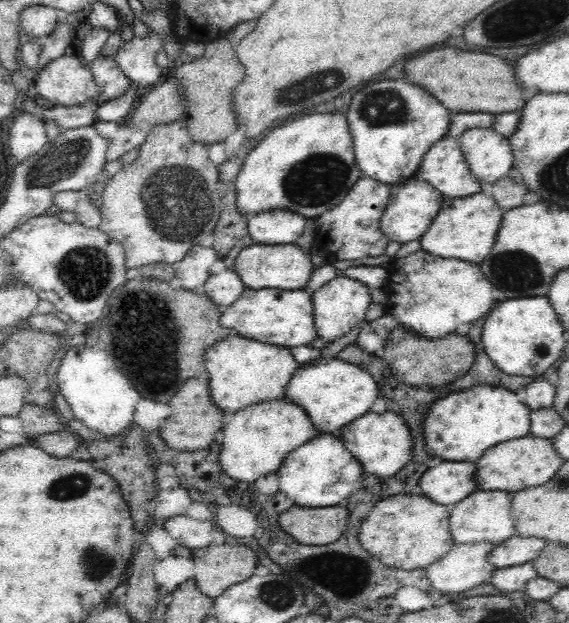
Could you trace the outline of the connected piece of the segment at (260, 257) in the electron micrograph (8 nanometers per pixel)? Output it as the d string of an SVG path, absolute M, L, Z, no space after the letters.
M255 243L240 251L233 268L240 276L244 288L248 287L252 290L266 288L300 290L306 286L306 282L308 282L308 278L314 270L314 265L312 265L308 251L301 249L296 243L285 245L260 245Z

